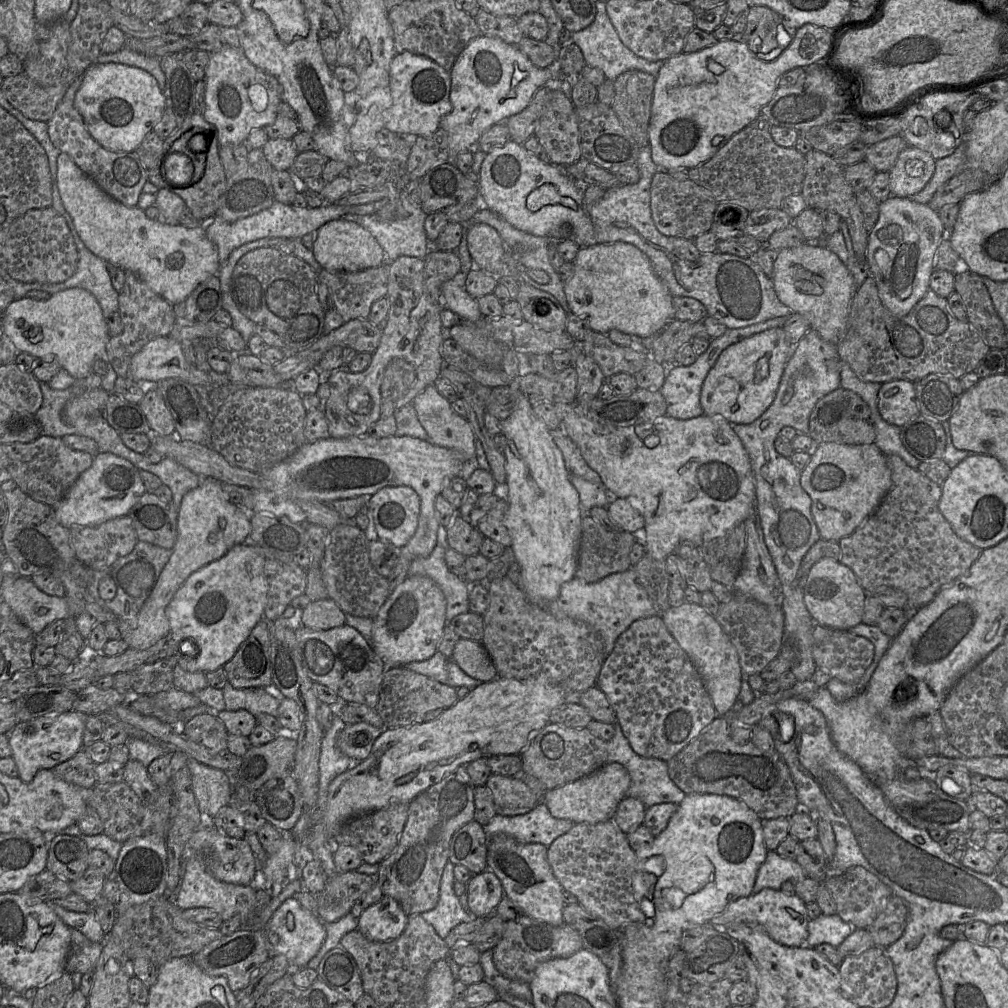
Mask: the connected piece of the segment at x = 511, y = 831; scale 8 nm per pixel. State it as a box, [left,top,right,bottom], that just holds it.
[483,802,574,847]

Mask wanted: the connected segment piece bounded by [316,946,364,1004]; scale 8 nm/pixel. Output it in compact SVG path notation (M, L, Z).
M342 947L330 950L316 969L318 979L355 1004L364 994L359 969Z

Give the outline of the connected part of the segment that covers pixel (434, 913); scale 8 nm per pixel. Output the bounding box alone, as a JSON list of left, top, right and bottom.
[420,861,476,939]

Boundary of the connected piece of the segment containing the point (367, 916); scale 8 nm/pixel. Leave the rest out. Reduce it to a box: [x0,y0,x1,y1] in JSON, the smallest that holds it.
[357,896,408,942]

